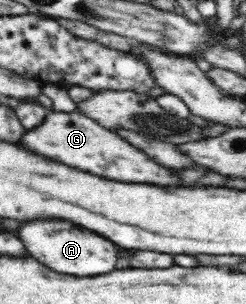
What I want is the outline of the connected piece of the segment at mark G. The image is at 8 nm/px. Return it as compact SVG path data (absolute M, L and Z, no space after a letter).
M50 111L50 115L46 115L46 121L42 125L24 131L24 135L20 137L20 145L36 155L60 161L70 167L78 167L98 177L122 182L146 182L160 187L183 186L179 177L171 173L170 168L156 163L146 153L122 140L115 131L102 127L79 111L71 113Z

